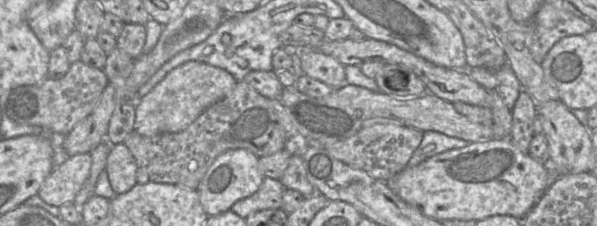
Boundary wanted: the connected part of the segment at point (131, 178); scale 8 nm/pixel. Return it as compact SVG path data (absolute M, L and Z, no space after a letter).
M123 143L111 147L105 170L108 173L110 185L117 195L128 192L138 183L136 160Z

